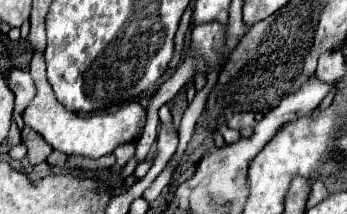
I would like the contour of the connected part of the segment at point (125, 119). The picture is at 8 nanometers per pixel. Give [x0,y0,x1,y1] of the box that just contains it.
[23,53,143,159]

